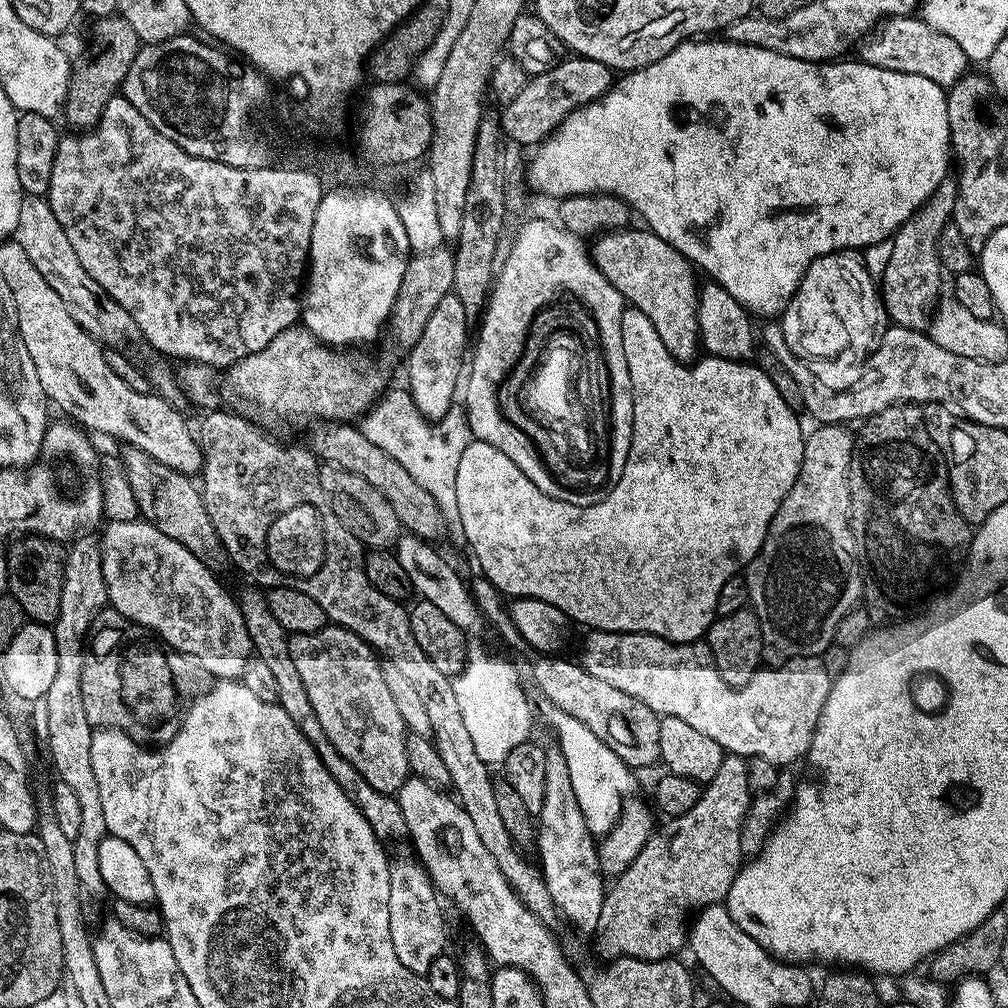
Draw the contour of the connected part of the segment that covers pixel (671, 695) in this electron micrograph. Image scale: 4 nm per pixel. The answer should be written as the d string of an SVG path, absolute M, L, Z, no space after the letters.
M597 632L587 633L584 645L580 648L578 662L594 678L607 682L622 694L646 702L656 715L682 718L682 722L694 726L701 734L714 738L725 753L745 758L766 758L766 762L777 766L795 765L795 760L803 761L807 757L822 706L832 689L833 677L828 675L823 659L815 656L797 656L791 660L777 663L776 668L761 667L746 682L746 686L732 688L726 683L712 657L707 643L693 642L679 644L649 632Z

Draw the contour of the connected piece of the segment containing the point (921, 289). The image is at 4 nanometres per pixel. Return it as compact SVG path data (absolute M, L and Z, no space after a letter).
M945 178L931 198L890 237L893 250L882 279L882 299L887 319L897 328L927 329L941 299L942 269L938 250L942 246L944 230L952 219L955 197L955 179Z

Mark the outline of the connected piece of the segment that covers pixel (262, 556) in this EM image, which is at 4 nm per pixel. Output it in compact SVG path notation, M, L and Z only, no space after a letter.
M212 410L198 427L200 452L204 455L202 477L202 495L204 505L210 514L210 522L214 522L214 530L224 543L224 551L246 575L260 586L278 588L285 583L286 576L268 562L267 531L274 520L296 504L311 502L317 506L325 503L326 497L320 489L321 465L307 447L287 448L268 436L263 436L254 428L249 419L235 411L220 412Z

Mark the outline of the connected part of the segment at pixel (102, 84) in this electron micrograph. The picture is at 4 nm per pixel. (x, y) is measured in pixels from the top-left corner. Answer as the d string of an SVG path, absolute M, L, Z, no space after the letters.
M119 14L96 20L93 25L88 60L75 65L72 80L68 83L68 98L62 109L62 117L72 130L87 130L100 121L106 102L121 91L127 71L142 47L138 34L134 34L134 26Z

